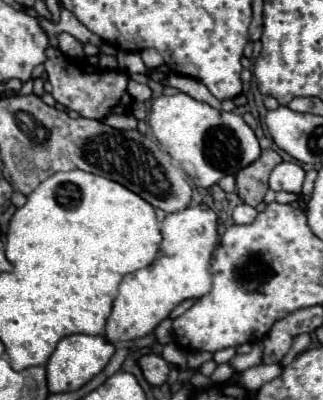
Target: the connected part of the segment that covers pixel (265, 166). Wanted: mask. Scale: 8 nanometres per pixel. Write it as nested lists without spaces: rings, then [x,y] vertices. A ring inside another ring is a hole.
[[[262,150],[262,156],[254,164],[236,174],[238,196],[250,206],[258,206],[268,192],[268,176],[280,162],[280,154],[276,154],[274,150]]]

